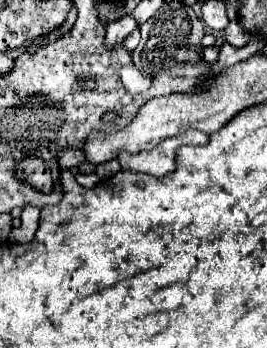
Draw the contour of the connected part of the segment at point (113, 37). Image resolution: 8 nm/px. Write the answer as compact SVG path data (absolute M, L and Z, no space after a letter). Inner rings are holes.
M123 16L121 20L109 22L107 24L107 32L105 32L105 46L107 48L115 48L119 46L133 30L135 30L135 20L131 16Z

